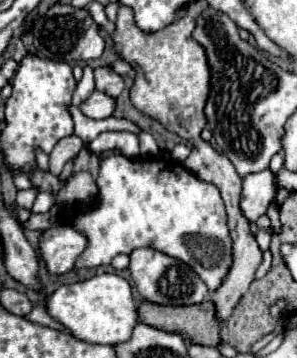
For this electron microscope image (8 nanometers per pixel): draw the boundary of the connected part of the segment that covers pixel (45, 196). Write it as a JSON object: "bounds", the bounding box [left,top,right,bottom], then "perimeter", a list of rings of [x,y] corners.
{"bounds":[32,191,56,213],"perimeter":[[[42,191],[42,193],[36,197],[32,211],[34,211],[34,213],[48,213],[54,205],[56,205],[56,195],[50,193],[50,191]]]}

